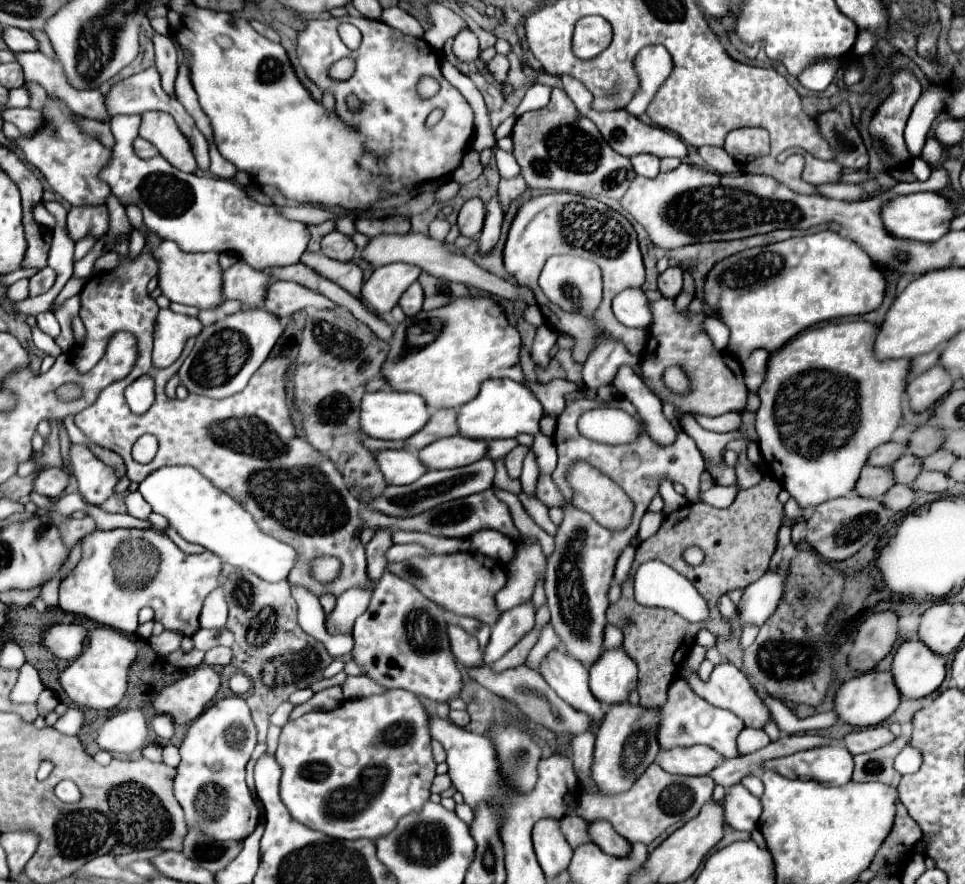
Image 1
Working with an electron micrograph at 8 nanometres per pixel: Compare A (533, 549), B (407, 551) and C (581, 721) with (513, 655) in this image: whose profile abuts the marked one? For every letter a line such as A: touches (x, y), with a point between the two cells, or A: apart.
A: apart
B: apart
C: touches (505, 669)

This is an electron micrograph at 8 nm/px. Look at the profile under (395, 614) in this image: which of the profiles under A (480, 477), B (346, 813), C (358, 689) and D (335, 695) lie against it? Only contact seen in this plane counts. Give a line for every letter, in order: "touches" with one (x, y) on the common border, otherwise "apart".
A: apart
B: touches (404, 688)
C: touches (374, 681)
D: apart

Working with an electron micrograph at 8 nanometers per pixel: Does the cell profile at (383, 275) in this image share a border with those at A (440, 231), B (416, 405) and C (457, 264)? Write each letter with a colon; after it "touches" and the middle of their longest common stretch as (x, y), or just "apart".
A: apart
B: apart
C: touches (401, 262)

